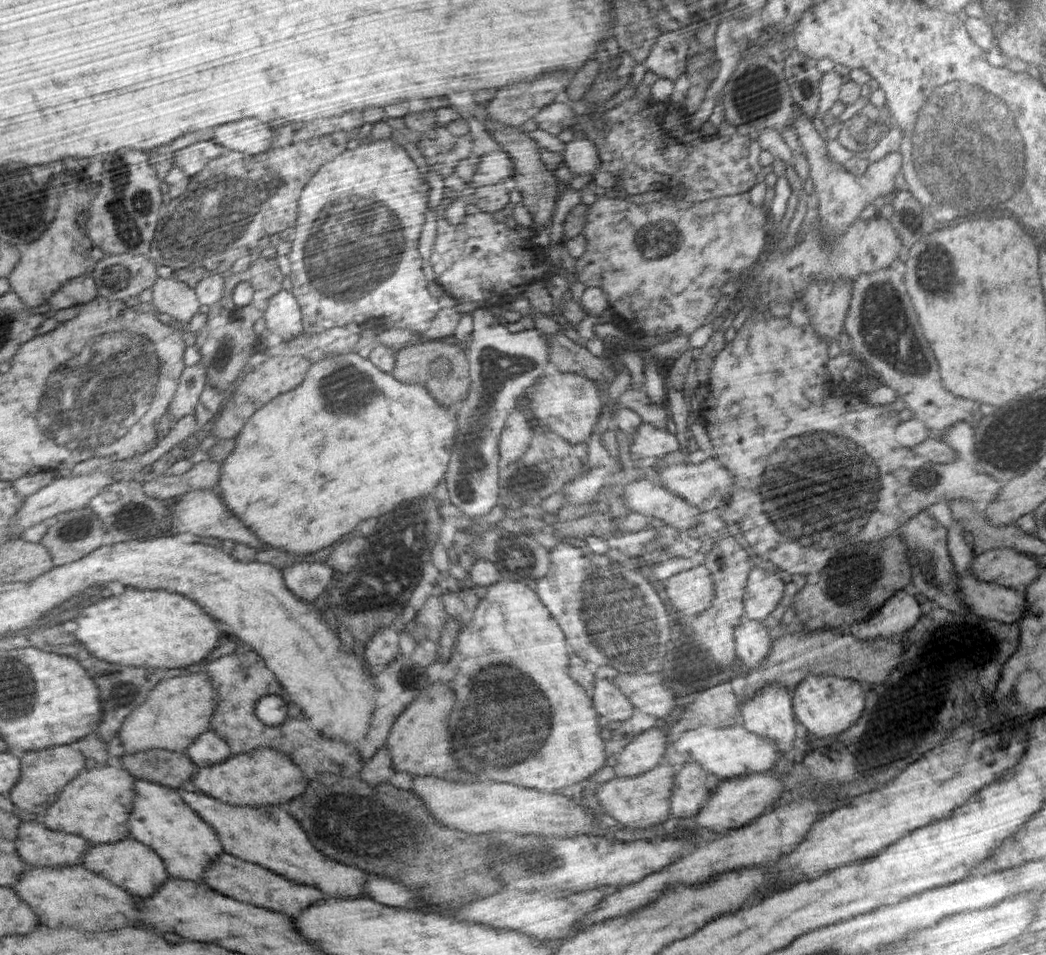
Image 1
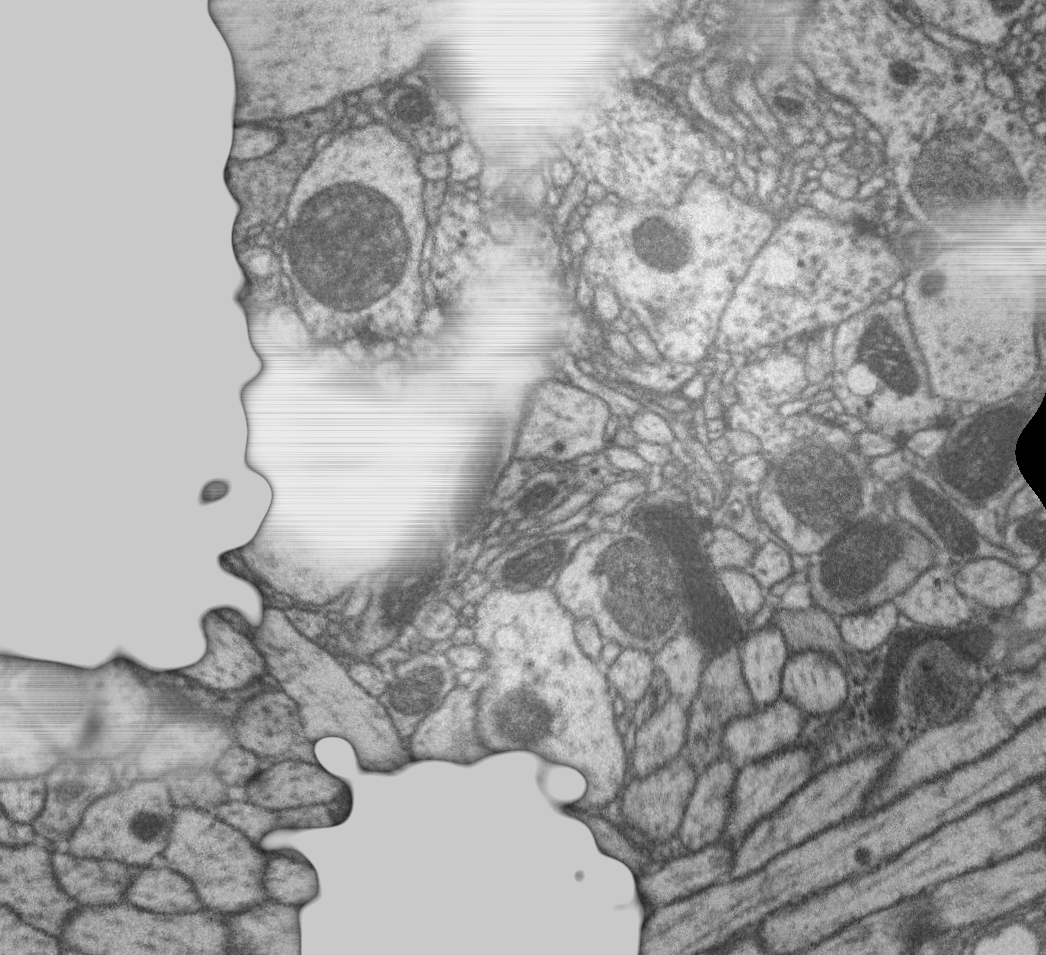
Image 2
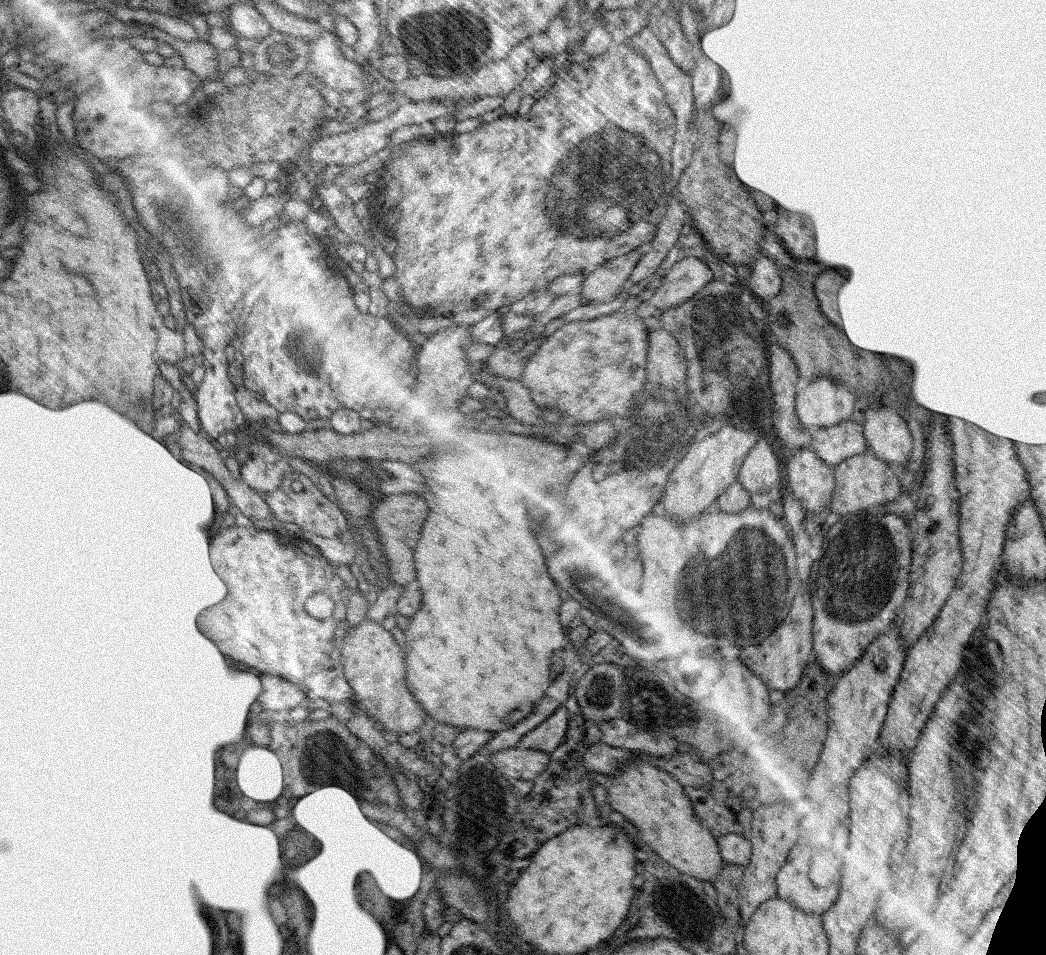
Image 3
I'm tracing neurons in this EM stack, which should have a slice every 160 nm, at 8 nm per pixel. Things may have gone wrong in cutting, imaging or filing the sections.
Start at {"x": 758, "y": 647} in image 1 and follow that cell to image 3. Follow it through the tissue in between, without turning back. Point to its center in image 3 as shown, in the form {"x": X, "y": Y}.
{"x": 765, "y": 280}

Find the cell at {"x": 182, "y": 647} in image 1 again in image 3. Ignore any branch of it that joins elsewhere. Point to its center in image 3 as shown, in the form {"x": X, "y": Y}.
{"x": 575, "y": 889}

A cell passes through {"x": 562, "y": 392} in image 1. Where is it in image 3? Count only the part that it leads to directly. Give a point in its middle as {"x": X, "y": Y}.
{"x": 442, "y": 383}

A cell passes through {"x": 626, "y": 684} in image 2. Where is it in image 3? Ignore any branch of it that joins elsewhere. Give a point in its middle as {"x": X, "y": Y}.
{"x": 760, "y": 470}

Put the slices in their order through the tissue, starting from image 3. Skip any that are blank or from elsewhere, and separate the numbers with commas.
3, 1, 2

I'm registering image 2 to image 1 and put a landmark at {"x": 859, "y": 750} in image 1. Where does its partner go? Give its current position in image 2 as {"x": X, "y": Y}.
{"x": 840, "y": 747}

